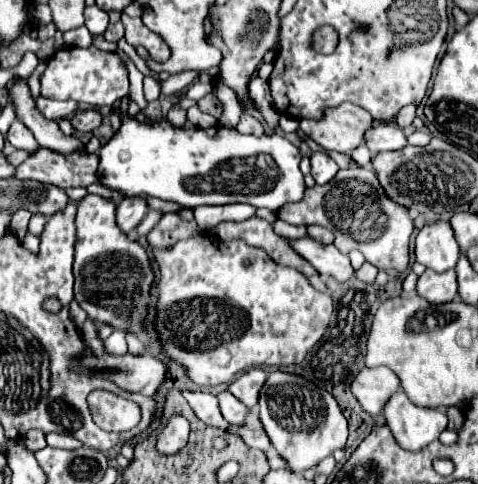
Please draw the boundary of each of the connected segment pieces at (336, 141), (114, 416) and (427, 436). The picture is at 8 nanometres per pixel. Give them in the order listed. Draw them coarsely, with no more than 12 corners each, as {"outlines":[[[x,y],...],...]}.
{"outlines":[[[355,104],[327,110],[301,130],[325,150],[349,154],[373,116]],[[109,390],[87,402],[95,424],[107,432],[131,430],[139,404]],[[403,390],[383,416],[405,450],[421,450],[449,422],[443,410],[419,408]]]}

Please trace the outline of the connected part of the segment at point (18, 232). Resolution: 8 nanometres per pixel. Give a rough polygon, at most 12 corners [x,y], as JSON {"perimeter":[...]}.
{"perimeter":[[20,208],[11,218],[10,230],[22,242],[31,213]]}

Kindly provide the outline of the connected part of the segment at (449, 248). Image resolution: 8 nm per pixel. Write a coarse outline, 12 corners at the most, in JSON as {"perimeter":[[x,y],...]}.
{"perimeter":[[449,222],[423,226],[417,262],[435,272],[455,268],[461,250]]}

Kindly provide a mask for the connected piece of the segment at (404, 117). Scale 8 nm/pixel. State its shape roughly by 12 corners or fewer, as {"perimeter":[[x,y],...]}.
{"perimeter":[[405,106],[397,114],[401,128],[411,126],[415,118],[415,106]]}

